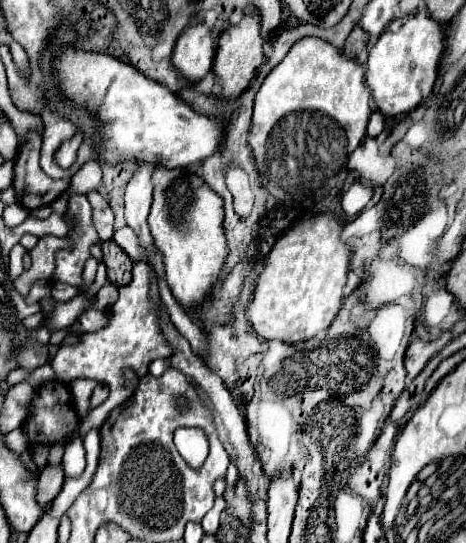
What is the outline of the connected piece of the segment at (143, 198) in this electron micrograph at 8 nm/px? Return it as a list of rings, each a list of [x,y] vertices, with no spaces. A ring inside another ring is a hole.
[[[140,162],[138,172],[126,186],[126,222],[138,236],[140,246],[144,250],[154,250],[154,240],[148,228],[148,212],[152,204],[152,172],[156,166]]]

